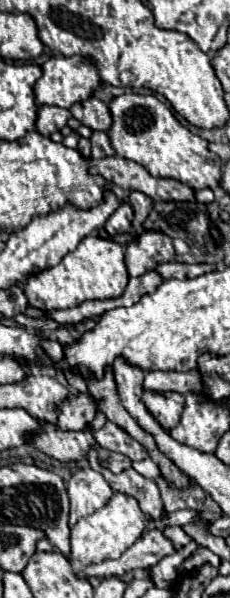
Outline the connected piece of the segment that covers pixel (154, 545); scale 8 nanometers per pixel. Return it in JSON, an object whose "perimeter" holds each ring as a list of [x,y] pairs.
{"perimeter":[[[150,529],[144,533],[120,559],[116,561],[102,561],[98,565],[88,565],[84,571],[80,571],[80,577],[110,577],[118,575],[122,577],[124,573],[132,569],[146,569],[154,567],[156,563],[162,561],[166,555],[174,555],[174,543],[162,535],[162,529]]]}

